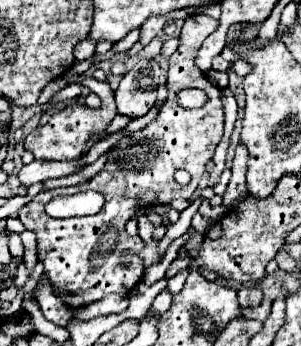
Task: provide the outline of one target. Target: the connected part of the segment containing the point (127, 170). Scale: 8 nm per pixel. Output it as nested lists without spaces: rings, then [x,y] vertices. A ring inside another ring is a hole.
[[[188,16],[182,32],[178,50],[170,56],[168,70],[168,98],[162,104],[158,116],[138,132],[126,132],[124,138],[106,152],[108,162],[104,168],[86,184],[42,190],[32,202],[22,206],[18,218],[22,224],[38,236],[38,258],[44,264],[44,274],[54,288],[54,294],[64,300],[70,308],[86,306],[102,300],[106,294],[120,292],[126,294],[142,278],[144,266],[142,258],[134,256],[130,264],[120,264],[120,252],[130,250],[140,254],[144,242],[140,238],[130,238],[124,226],[130,218],[138,218],[146,208],[156,204],[170,204],[174,200],[188,200],[198,188],[200,176],[204,174],[204,164],[214,156],[214,148],[224,134],[224,110],[220,102],[220,88],[212,86],[204,72],[196,66],[196,54],[202,43],[218,28],[218,20],[208,16]],[[182,88],[200,88],[208,94],[208,102],[202,110],[182,110],[176,104],[176,92]],[[176,170],[186,170],[192,178],[188,184],[178,184],[174,178]],[[82,190],[98,190],[104,196],[104,208],[94,216],[80,218],[50,218],[44,206],[64,194],[76,194]]]

